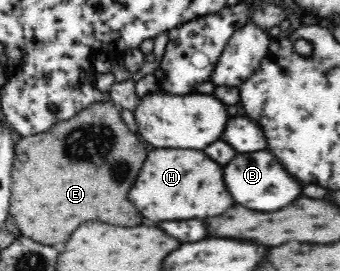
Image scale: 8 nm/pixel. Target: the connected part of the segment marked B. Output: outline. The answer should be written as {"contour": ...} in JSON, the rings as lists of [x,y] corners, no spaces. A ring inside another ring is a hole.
{"contour":[[[249,152],[249,154],[237,154],[233,162],[225,166],[225,184],[235,202],[243,204],[251,210],[271,212],[281,210],[293,200],[301,196],[301,182],[297,182],[287,170],[281,166],[281,162],[271,152]]]}

